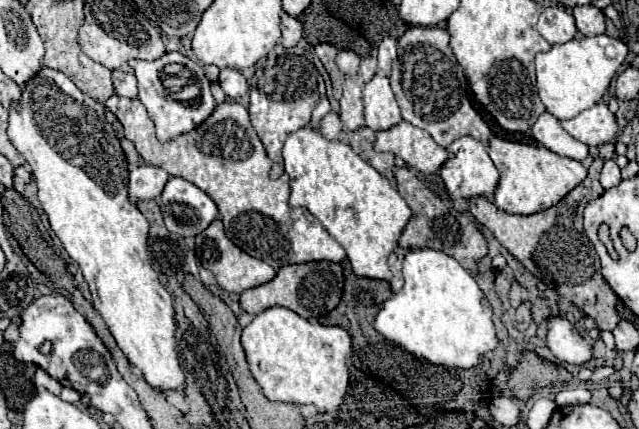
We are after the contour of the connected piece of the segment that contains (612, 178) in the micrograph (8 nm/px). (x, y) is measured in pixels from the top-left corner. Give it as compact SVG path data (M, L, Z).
M613 159L605 161L605 165L603 165L603 169L601 169L601 177L599 177L601 187L603 187L603 189L611 189L611 187L619 185L621 179L623 179L623 177L621 177L621 171L619 171L617 163L615 163Z

